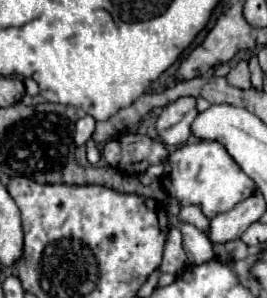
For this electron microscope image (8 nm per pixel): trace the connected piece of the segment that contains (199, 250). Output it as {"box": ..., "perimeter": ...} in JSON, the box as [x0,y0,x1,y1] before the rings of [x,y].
{"box":[168,206,214,264],"perimeter":[[[172,206],[168,210],[168,218],[170,218],[170,224],[176,226],[176,228],[180,228],[180,232],[182,232],[184,252],[188,256],[188,262],[190,264],[212,262],[214,260],[214,250],[212,250],[212,242],[208,240],[208,236],[202,230],[198,230],[196,226],[178,222],[176,220],[176,214],[178,214],[178,206]]]}

